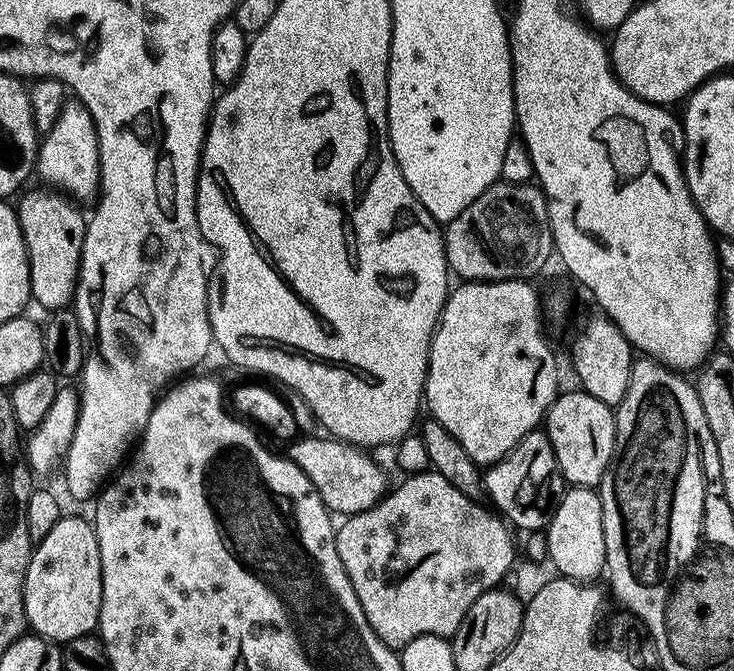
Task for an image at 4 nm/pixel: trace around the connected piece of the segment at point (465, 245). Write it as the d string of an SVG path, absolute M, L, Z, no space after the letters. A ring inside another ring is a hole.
M497 182L489 186L478 198L474 198L474 202L470 202L470 206L466 206L466 210L462 210L462 214L458 214L458 218L451 220L443 229L444 233L444 249L446 250L446 258L448 259L449 269L453 273L460 272L460 280L464 282L479 282L482 280L526 280L531 281L532 276L536 276L548 264L548 259L553 259L554 245L552 242L552 231L550 230L550 218L548 217L548 199L544 197L544 192L535 183L532 182Z

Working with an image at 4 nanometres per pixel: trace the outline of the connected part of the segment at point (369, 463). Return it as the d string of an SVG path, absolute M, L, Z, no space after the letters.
M312 434L301 435L304 436L301 440L294 441L286 449L286 455L303 470L310 482L314 482L314 490L318 490L329 513L341 512L341 517L347 518L362 510L370 510L388 495L388 476L368 457L371 455L365 449L324 434L308 435Z

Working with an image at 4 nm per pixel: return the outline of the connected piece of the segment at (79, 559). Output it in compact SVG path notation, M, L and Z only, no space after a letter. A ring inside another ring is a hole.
M64 514L40 544L35 545L24 579L28 628L48 640L67 642L97 631L102 606L102 562L96 529Z

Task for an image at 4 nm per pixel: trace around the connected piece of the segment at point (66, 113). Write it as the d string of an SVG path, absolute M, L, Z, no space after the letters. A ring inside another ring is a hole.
M79 102L65 103L53 128L43 133L40 141L40 153L36 155L35 175L41 176L49 189L55 190L73 201L91 201L97 195L100 186L100 155L96 127Z

